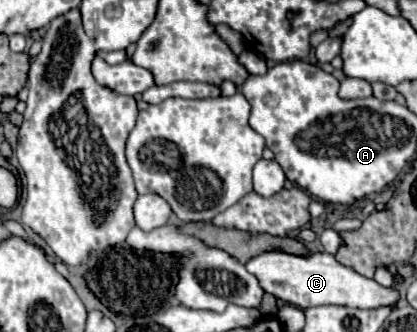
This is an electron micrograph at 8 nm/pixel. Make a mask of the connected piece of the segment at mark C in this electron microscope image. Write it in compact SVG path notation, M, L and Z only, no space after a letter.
M275 249L251 257L245 263L245 269L257 275L265 293L299 309L307 309L315 305L349 305L359 309L375 309L381 305L397 303L399 299L399 293L395 289L381 287L377 281L355 273L351 267L337 263L335 257L329 253L291 255Z

